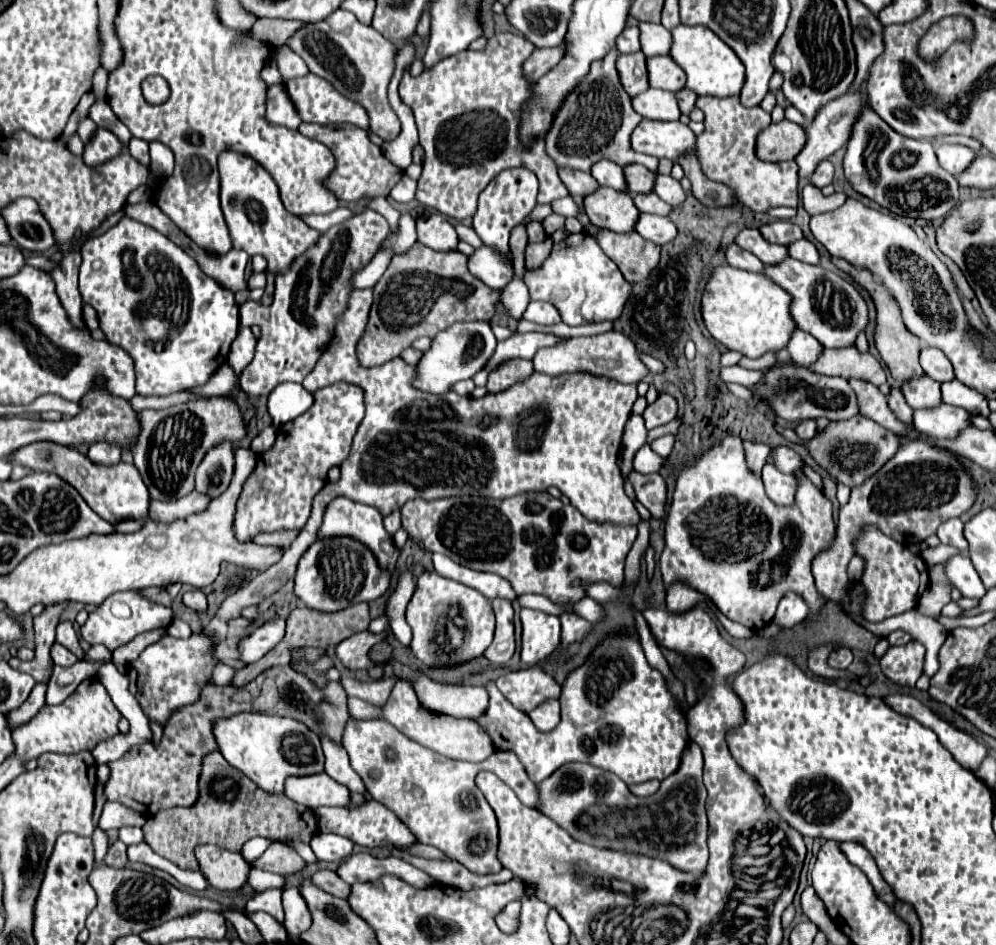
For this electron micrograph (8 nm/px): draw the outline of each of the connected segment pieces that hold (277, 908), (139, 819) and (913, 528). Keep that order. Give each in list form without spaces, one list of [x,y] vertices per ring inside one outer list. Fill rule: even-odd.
[[[265,890],[265,892],[259,892],[259,894],[255,894],[249,902],[247,902],[247,906],[245,906],[245,910],[251,914],[251,912],[267,912],[267,914],[271,914],[277,922],[281,922],[283,924],[283,920],[285,920],[285,912],[283,912],[283,906],[281,906],[281,890]]]
[[[105,802],[103,806],[103,814],[99,818],[99,828],[103,830],[119,830],[121,826],[137,826],[141,828],[145,824],[145,816],[141,816],[139,812],[119,804],[119,802]]]
[[[905,442],[897,454],[877,474],[873,474],[873,478],[851,488],[851,498],[839,512],[833,546],[813,560],[817,590],[827,600],[841,602],[845,588],[850,584],[847,566],[855,554],[855,540],[865,526],[875,526],[895,542],[909,546],[935,534],[941,522],[961,516],[973,502],[975,486],[953,454],[935,450],[923,442]]]

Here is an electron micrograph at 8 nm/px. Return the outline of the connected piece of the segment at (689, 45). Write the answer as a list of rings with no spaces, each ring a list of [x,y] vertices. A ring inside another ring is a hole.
[[[679,24],[671,30],[673,46],[671,58],[685,70],[687,74],[687,88],[697,92],[699,96],[739,96],[741,86],[745,84],[745,66],[737,54],[713,34],[713,30],[705,26],[685,26]]]

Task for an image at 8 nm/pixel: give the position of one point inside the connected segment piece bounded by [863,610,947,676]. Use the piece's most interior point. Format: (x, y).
(929, 632)

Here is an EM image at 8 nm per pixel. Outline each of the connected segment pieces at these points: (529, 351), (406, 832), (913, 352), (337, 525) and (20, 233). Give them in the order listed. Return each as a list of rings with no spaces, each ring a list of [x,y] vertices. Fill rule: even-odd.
[[[541,332],[513,334],[511,338],[507,338],[503,342],[497,342],[497,348],[493,352],[493,358],[489,358],[489,362],[473,376],[475,386],[485,386],[487,384],[487,378],[489,378],[489,372],[497,370],[497,366],[501,366],[503,362],[515,360],[515,358],[531,360],[539,348],[553,346],[557,342],[559,342],[557,336],[553,336],[553,334],[541,334]]]
[[[367,800],[363,806],[357,808],[317,808],[317,824],[319,824],[319,832],[333,832],[333,834],[341,834],[351,838],[355,844],[359,846],[367,846],[367,848],[409,848],[413,844],[417,844],[417,838],[413,838],[411,830],[389,810],[385,808],[381,802],[377,800]]]
[[[833,258],[833,262],[835,262],[841,270],[849,272],[849,274],[851,274],[861,286],[865,286],[865,288],[869,290],[869,294],[873,296],[875,306],[877,306],[877,334],[875,334],[877,350],[879,350],[883,362],[889,366],[891,376],[895,378],[895,382],[901,384],[901,382],[907,382],[909,378],[921,378],[921,376],[925,376],[925,372],[921,370],[921,364],[919,364],[921,340],[907,330],[907,326],[905,326],[905,322],[903,322],[903,318],[901,318],[901,312],[899,312],[895,300],[889,296],[889,292],[873,278],[871,272],[867,272],[867,270],[857,270],[855,266],[851,266],[849,262],[845,262],[845,260],[841,260],[841,258]]]
[[[335,498],[325,508],[325,520],[321,522],[321,530],[317,532],[317,540],[321,540],[321,538],[333,538],[333,536],[357,538],[357,542],[361,542],[363,546],[367,546],[373,552],[373,556],[383,566],[383,570],[387,570],[389,574],[393,574],[397,556],[399,556],[399,548],[393,544],[393,538],[389,538],[389,534],[385,532],[385,528],[383,528],[383,516],[381,516],[381,512],[377,508],[367,506],[367,504],[357,504],[357,502],[349,500],[349,498]]]
[[[33,198],[15,200],[5,206],[1,214],[9,226],[13,240],[17,240],[23,250],[45,252],[47,248],[55,246],[53,228],[39,214],[39,206]]]

